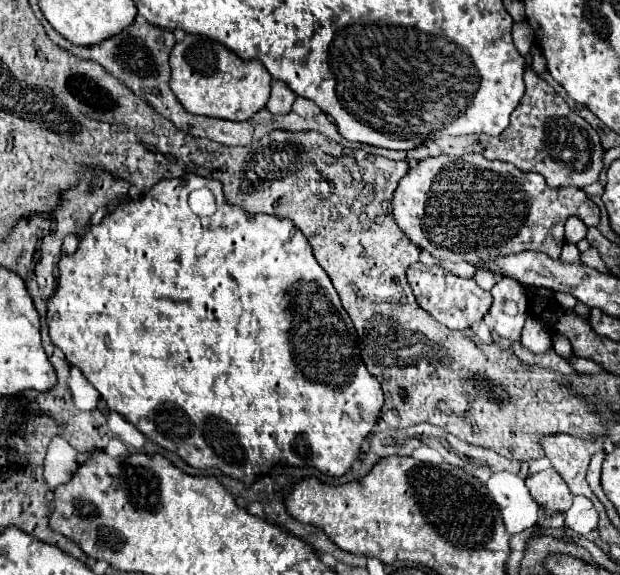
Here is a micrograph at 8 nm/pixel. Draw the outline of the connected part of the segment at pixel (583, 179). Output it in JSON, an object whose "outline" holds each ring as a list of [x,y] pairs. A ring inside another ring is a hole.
{"outline":[[[525,70],[525,86],[527,90],[511,114],[511,124],[499,136],[443,136],[435,140],[441,146],[441,152],[457,156],[479,152],[487,160],[509,162],[521,172],[539,172],[551,188],[585,188],[587,184],[597,182],[599,172],[603,170],[603,148],[597,130],[593,130],[587,120],[573,112],[569,104],[533,70]]]}

